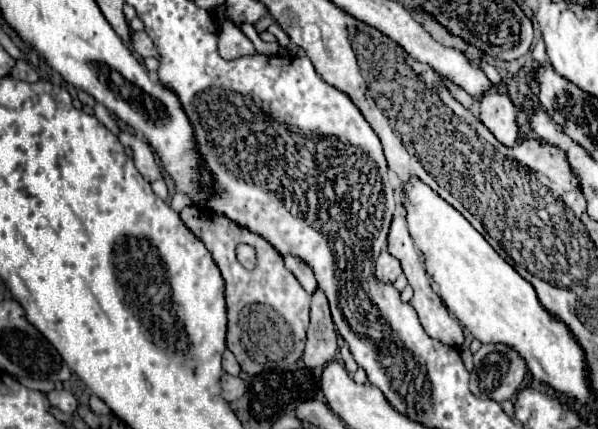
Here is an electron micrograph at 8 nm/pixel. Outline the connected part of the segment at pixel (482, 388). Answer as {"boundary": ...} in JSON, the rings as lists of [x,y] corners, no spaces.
{"boundary":[[[501,344],[481,346],[473,354],[473,364],[475,364],[475,368],[471,372],[471,382],[469,382],[471,392],[477,394],[477,398],[491,398],[499,404],[505,400],[511,400],[525,378],[525,362],[517,356],[515,350],[501,346]]]}

